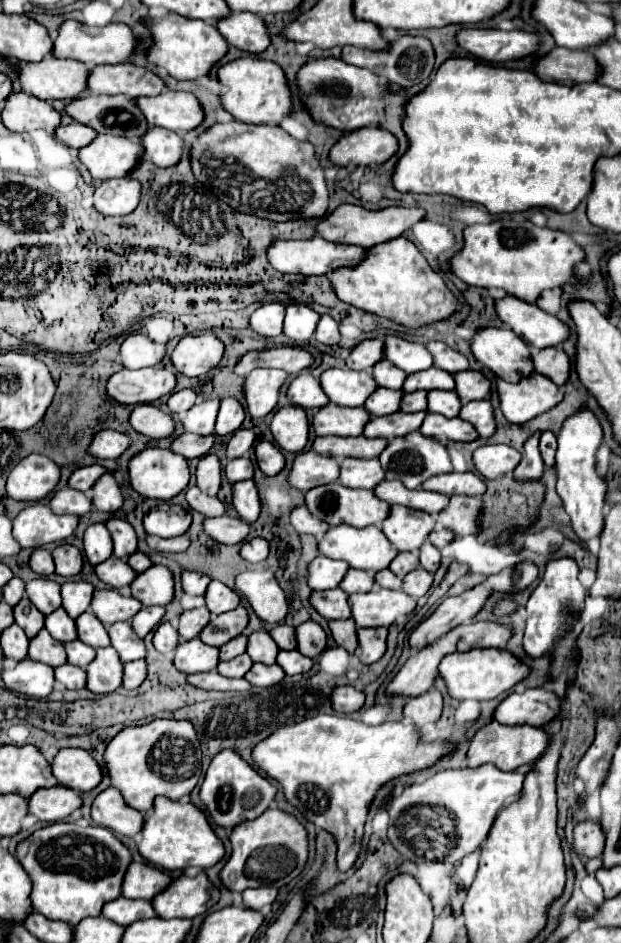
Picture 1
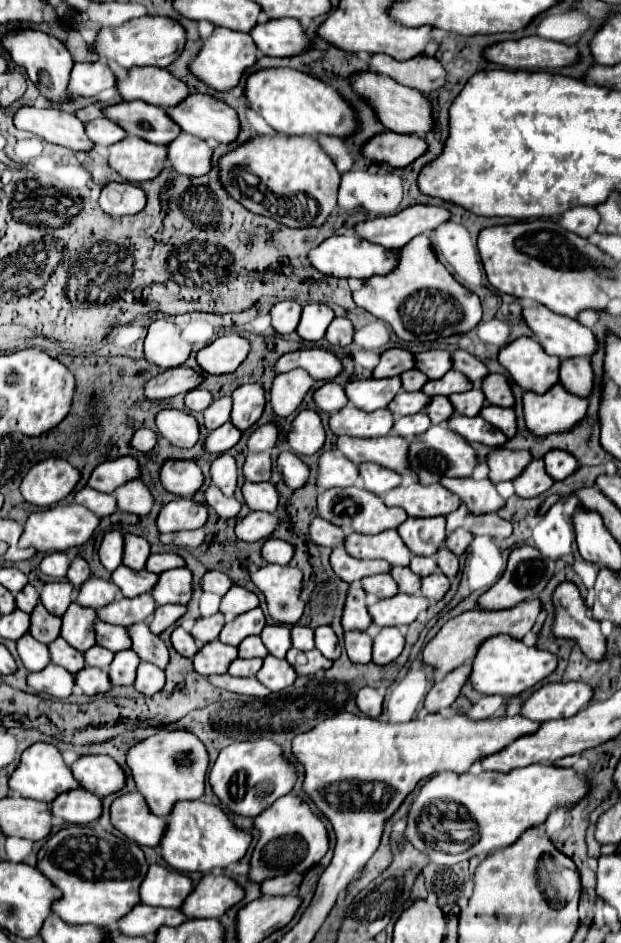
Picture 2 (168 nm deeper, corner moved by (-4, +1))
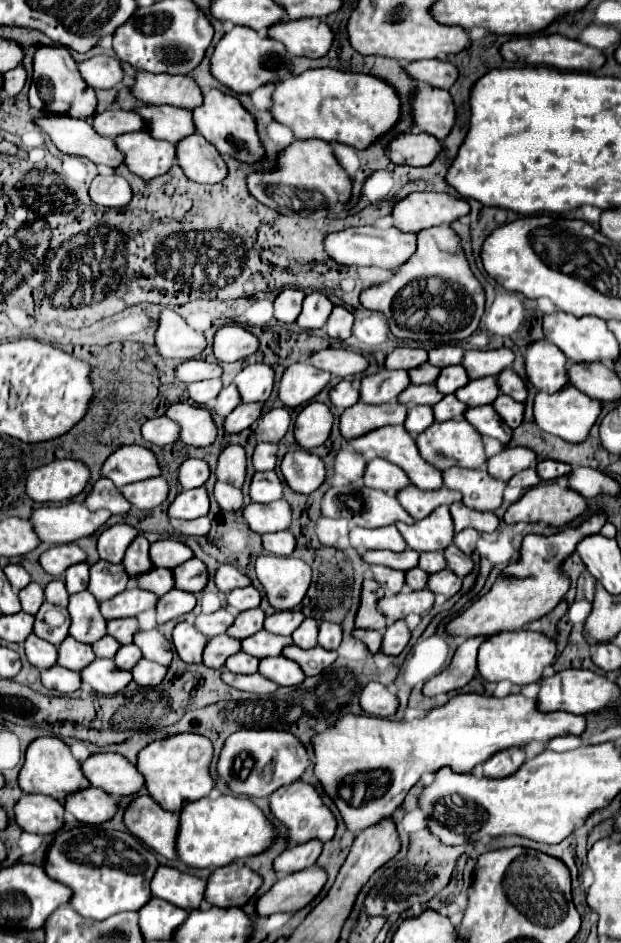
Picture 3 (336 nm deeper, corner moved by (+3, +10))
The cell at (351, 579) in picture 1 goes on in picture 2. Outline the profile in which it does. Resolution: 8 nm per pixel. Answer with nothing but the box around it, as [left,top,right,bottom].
[361,573,399,599]

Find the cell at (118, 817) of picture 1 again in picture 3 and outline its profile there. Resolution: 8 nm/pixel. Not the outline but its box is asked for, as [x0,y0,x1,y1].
[122,796,178,860]

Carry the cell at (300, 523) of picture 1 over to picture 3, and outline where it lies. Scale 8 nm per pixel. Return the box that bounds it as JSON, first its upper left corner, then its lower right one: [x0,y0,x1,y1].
[316,516,350,546]

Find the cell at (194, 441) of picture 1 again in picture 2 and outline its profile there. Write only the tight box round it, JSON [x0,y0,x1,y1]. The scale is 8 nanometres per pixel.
[205,423,243,453]

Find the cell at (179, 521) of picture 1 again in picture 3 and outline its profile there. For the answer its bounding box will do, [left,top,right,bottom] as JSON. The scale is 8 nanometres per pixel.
[168,488,210,520]

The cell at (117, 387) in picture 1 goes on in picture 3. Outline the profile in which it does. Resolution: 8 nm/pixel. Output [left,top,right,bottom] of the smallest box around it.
[174,360,222,382]

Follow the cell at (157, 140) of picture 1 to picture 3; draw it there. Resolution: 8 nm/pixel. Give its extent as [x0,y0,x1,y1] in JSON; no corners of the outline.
[176,134,228,184]

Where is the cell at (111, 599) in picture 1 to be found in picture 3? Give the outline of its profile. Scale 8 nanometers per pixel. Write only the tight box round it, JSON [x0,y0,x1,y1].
[100,588,158,620]

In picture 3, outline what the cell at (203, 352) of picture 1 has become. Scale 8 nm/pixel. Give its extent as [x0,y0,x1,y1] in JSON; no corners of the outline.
[212,324,258,362]

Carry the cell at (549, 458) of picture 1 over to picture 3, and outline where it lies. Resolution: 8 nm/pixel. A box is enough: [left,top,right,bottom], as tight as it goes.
[536,460,570,480]

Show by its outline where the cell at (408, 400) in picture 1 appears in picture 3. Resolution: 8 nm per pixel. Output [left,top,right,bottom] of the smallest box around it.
[432,394,468,422]

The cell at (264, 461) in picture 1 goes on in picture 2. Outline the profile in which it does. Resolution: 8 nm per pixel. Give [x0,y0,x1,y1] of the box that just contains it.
[277,453,309,489]

